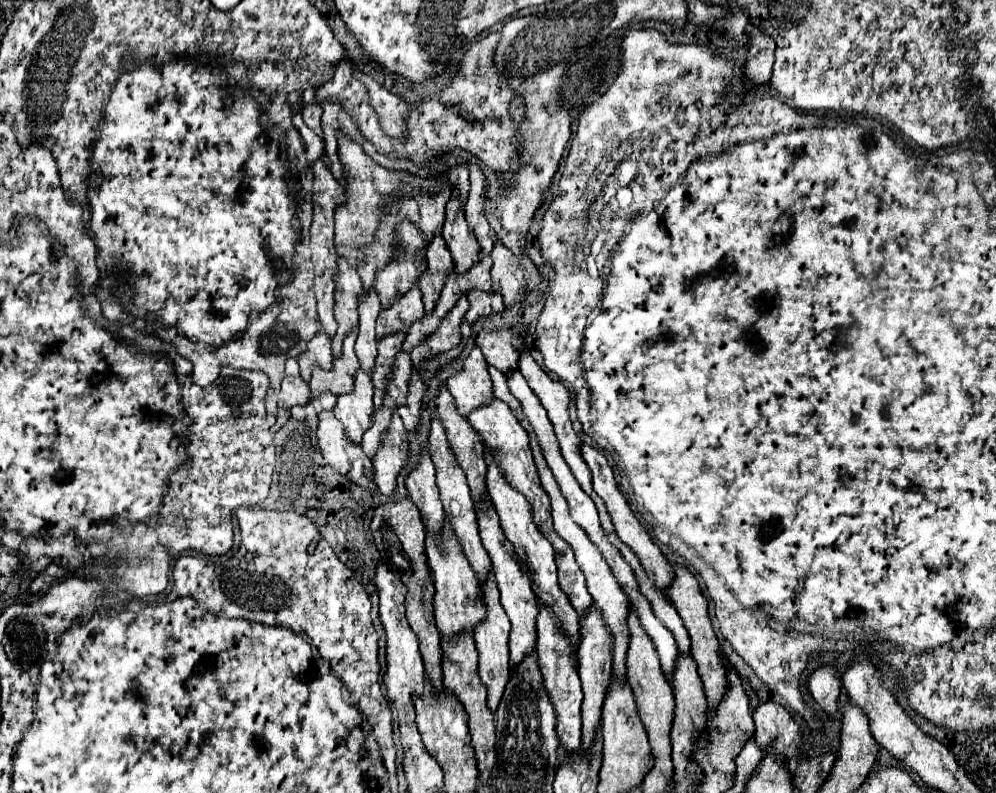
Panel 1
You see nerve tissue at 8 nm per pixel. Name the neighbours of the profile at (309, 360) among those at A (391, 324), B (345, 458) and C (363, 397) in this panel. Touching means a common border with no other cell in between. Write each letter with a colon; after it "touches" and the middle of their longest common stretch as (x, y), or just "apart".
A: apart
B: apart
C: apart

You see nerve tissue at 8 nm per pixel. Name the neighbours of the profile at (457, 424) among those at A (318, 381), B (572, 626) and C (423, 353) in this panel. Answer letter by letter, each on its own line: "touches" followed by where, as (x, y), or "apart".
A: apart
B: touches (485, 473)
C: apart

